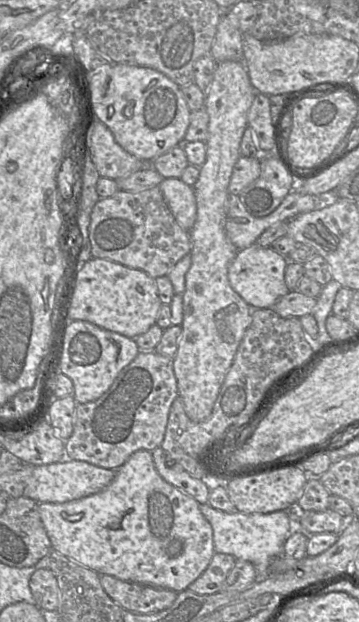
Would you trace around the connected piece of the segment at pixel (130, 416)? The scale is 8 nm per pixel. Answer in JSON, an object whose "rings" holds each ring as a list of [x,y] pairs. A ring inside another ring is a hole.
{"rings":[[[154,350],[139,351],[99,399],[76,405],[73,431],[65,441],[65,457],[117,470],[135,451],[152,452],[164,439],[168,414],[176,397],[173,359]]]}

